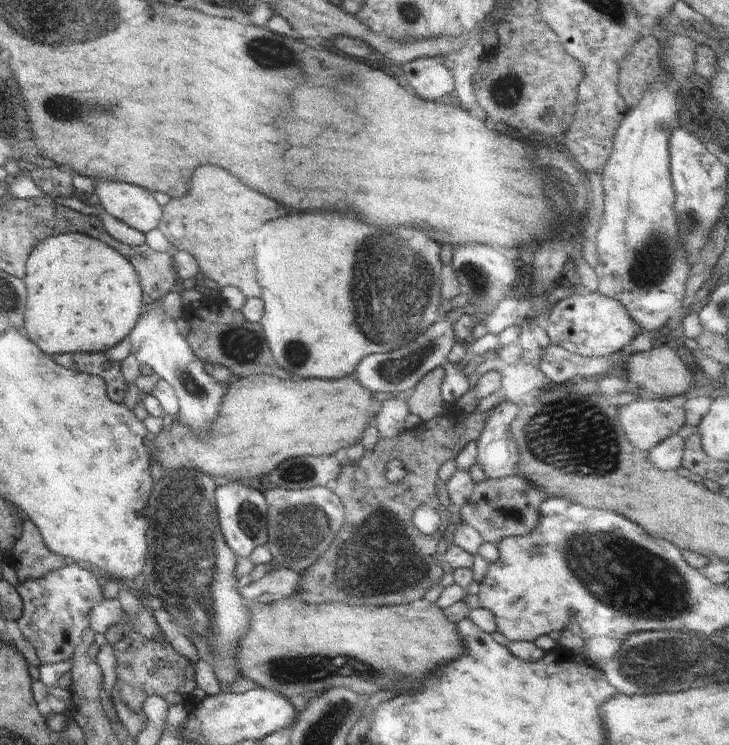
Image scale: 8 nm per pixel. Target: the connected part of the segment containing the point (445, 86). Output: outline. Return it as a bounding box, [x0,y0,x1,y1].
[401,57,455,102]

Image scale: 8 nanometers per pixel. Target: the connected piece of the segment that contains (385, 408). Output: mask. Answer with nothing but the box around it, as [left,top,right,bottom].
[375,396,410,440]

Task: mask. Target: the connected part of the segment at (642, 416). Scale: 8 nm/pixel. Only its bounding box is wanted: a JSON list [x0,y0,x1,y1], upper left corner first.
[618,396,685,450]

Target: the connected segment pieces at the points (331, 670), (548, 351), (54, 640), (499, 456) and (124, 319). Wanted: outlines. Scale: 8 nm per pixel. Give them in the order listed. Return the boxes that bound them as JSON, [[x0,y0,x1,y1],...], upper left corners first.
[[236,594,464,713],[535,344,624,385],[16,562,104,664],[476,398,518,480],[22,233,144,354]]

